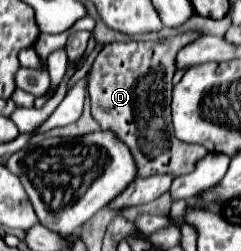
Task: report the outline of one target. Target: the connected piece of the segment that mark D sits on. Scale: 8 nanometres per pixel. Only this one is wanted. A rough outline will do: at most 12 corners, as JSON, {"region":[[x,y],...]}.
{"region":[[197,31],[109,43],[91,115],[139,177],[191,173],[207,153],[173,135],[175,57]]}

